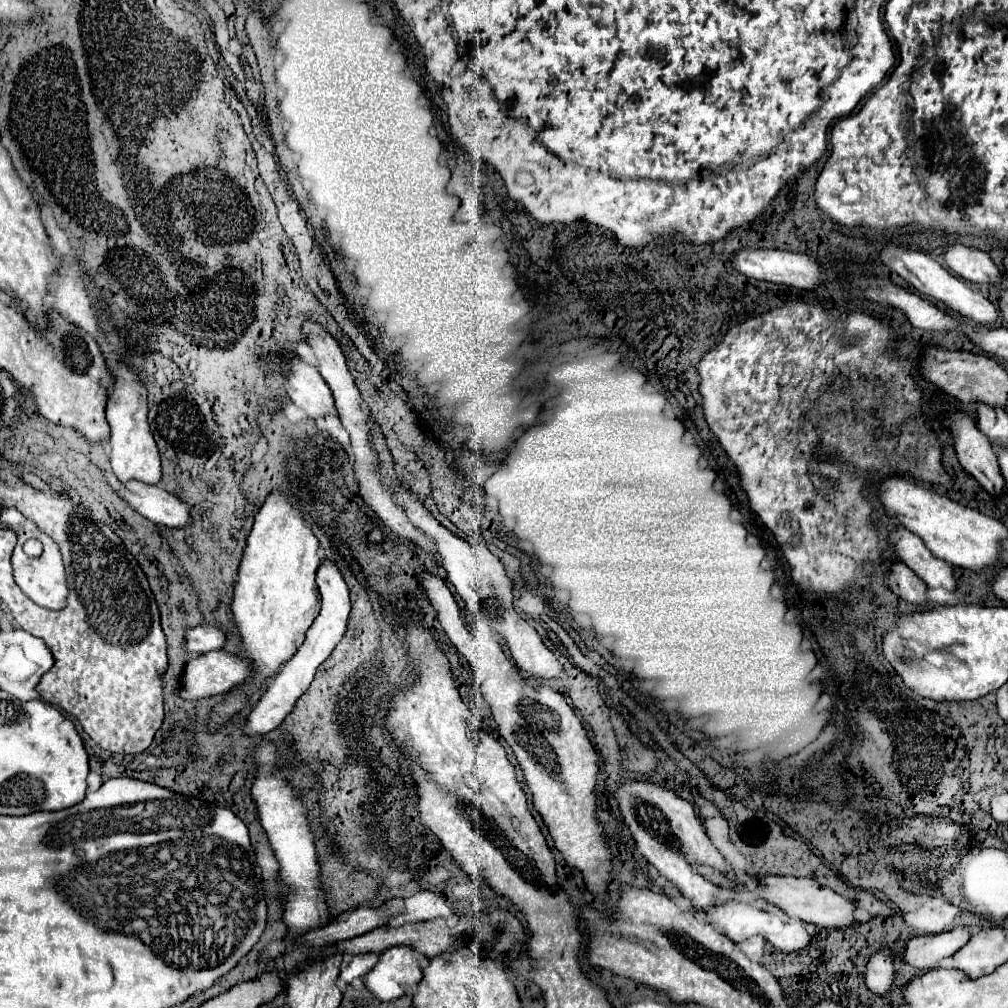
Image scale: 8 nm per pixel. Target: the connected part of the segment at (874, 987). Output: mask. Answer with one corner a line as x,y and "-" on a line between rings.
891,948
877,950
865,966
865,984
877,996
887,996
893,990
895,980
895,954

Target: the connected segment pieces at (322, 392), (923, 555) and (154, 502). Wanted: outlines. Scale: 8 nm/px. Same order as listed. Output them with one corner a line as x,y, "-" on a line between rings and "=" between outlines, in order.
299,364
289,370
285,388
293,404
301,406
309,414
309,418
317,420
325,414
337,416
333,394
327,382
319,376
317,370
309,368
307,364
=
897,528
889,536
891,546
895,548
897,556
929,586
929,588
945,588
955,590
957,580
953,576
953,566
945,560
939,560
937,556
927,550
923,540
915,534
911,534
905,528
=
131,480
127,484
121,484
119,496
123,496
141,516
145,516
157,526
185,528
193,524
191,508
175,494
159,486
149,486
149,484

